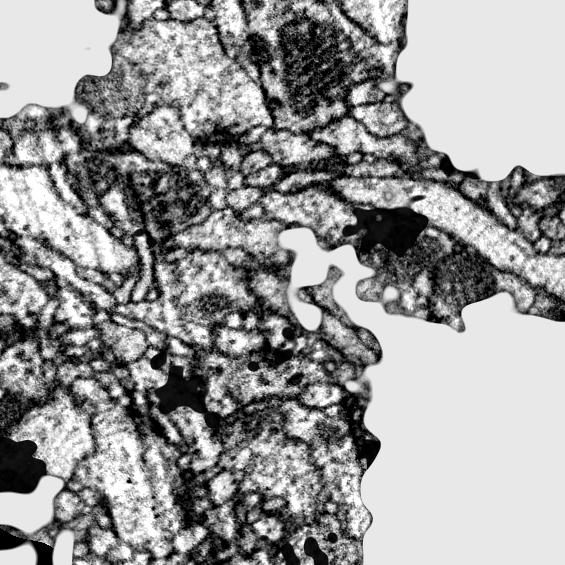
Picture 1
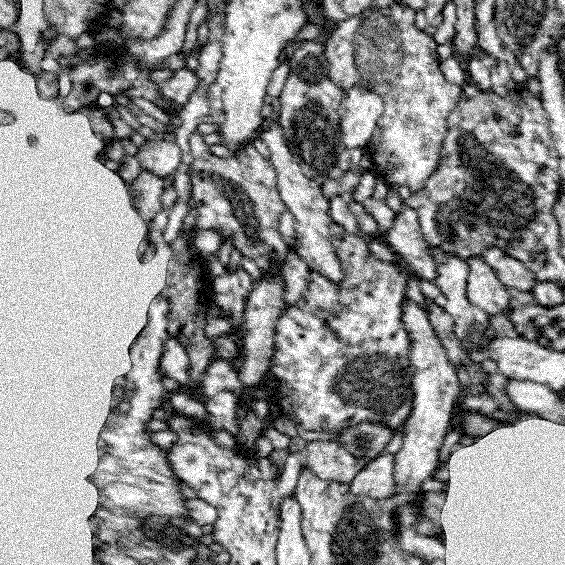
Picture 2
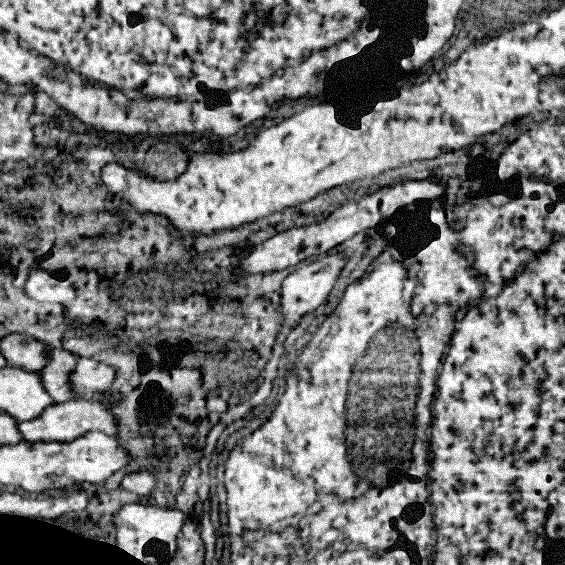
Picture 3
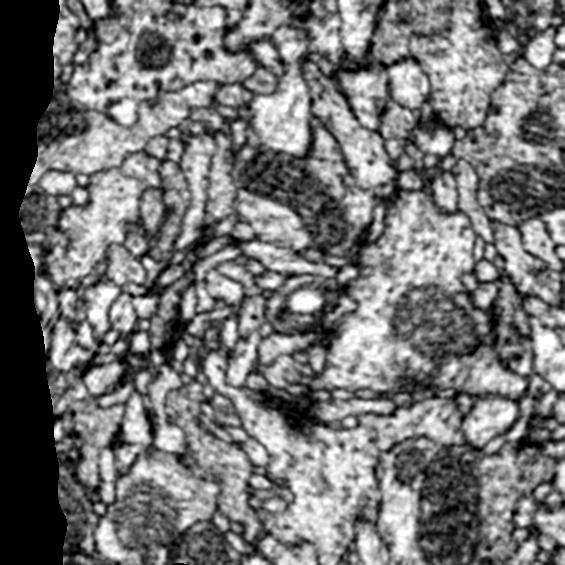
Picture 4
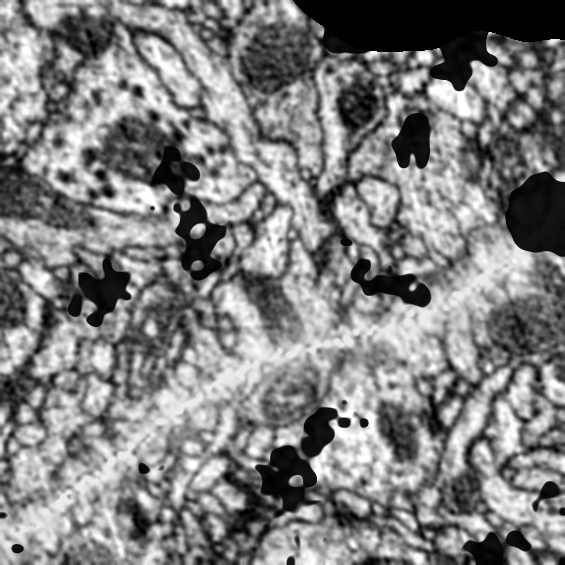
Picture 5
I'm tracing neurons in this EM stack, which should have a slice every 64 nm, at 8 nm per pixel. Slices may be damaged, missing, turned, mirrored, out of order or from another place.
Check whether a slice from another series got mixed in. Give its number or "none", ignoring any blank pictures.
3

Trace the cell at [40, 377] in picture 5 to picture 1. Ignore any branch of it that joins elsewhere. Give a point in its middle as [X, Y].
[144, 489]

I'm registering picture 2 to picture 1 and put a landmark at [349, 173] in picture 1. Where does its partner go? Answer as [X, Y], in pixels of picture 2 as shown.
[419, 293]

